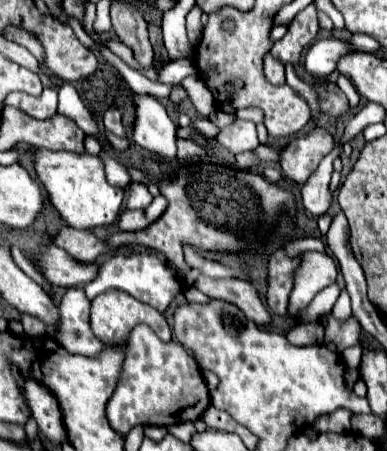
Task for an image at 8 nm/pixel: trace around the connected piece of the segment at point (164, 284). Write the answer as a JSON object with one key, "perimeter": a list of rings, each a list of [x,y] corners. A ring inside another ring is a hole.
{"perimeter":[[[151,252],[133,254],[133,256],[121,256],[121,254],[117,254],[111,260],[107,260],[107,262],[103,262],[99,266],[97,276],[85,286],[85,296],[89,300],[93,300],[97,294],[103,294],[103,292],[107,292],[111,288],[123,290],[123,292],[135,296],[137,300],[153,306],[155,310],[165,312],[165,308],[171,304],[173,296],[181,288],[181,278],[175,272],[171,272],[167,268],[167,264],[159,256],[155,256]]]}

